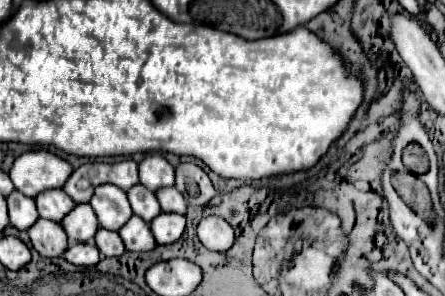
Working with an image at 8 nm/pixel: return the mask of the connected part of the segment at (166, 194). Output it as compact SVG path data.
M175 187L157 191L157 199L159 199L161 209L165 213L179 213L179 215L185 215L187 213L187 203L185 203L183 195Z

